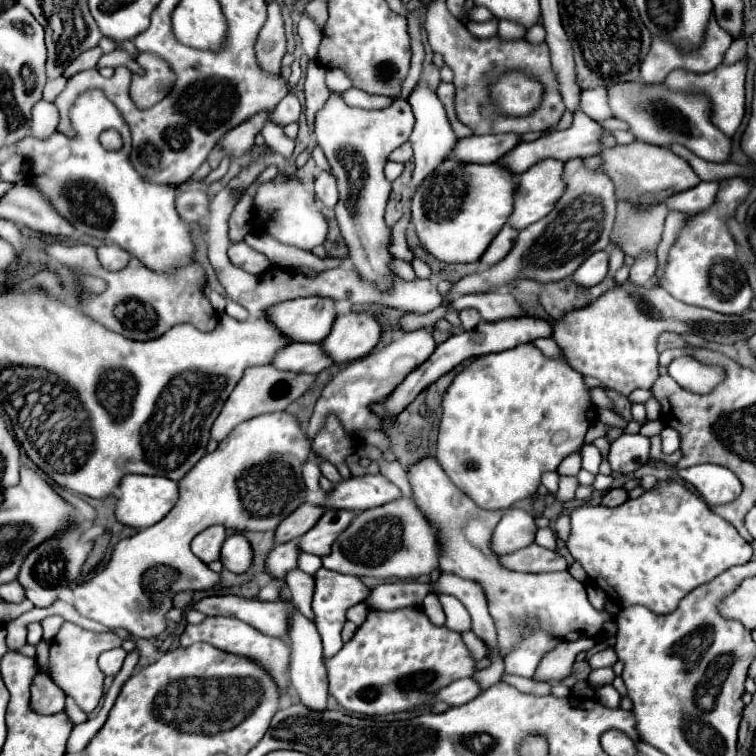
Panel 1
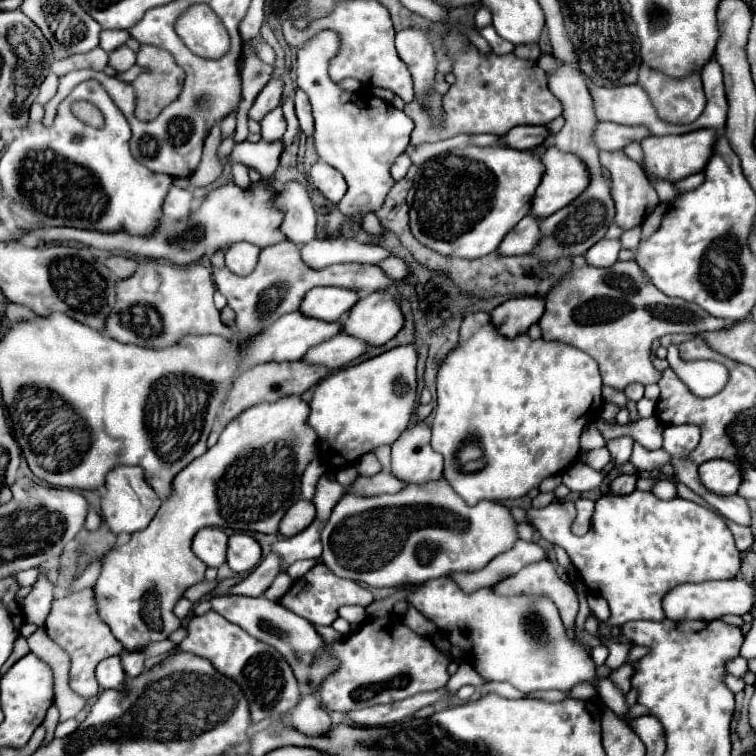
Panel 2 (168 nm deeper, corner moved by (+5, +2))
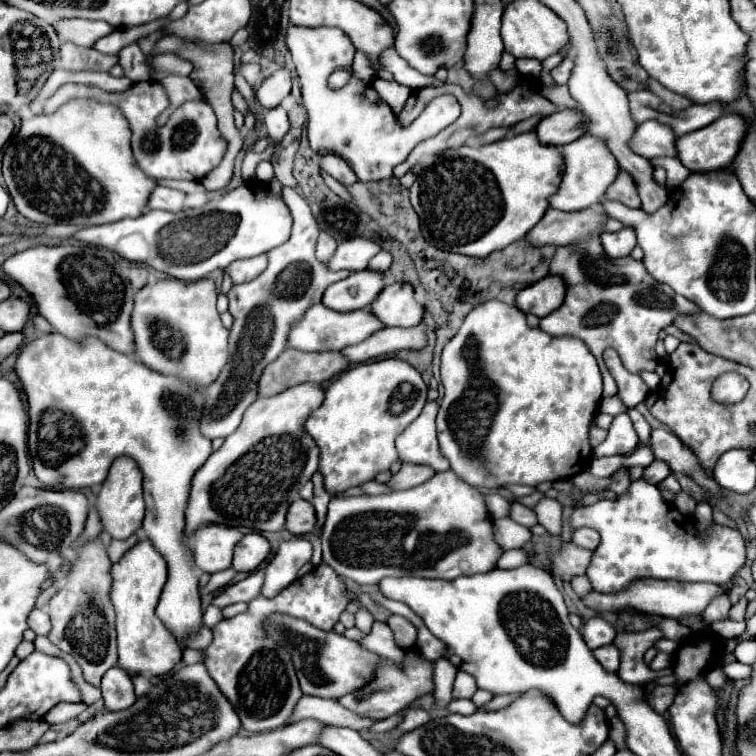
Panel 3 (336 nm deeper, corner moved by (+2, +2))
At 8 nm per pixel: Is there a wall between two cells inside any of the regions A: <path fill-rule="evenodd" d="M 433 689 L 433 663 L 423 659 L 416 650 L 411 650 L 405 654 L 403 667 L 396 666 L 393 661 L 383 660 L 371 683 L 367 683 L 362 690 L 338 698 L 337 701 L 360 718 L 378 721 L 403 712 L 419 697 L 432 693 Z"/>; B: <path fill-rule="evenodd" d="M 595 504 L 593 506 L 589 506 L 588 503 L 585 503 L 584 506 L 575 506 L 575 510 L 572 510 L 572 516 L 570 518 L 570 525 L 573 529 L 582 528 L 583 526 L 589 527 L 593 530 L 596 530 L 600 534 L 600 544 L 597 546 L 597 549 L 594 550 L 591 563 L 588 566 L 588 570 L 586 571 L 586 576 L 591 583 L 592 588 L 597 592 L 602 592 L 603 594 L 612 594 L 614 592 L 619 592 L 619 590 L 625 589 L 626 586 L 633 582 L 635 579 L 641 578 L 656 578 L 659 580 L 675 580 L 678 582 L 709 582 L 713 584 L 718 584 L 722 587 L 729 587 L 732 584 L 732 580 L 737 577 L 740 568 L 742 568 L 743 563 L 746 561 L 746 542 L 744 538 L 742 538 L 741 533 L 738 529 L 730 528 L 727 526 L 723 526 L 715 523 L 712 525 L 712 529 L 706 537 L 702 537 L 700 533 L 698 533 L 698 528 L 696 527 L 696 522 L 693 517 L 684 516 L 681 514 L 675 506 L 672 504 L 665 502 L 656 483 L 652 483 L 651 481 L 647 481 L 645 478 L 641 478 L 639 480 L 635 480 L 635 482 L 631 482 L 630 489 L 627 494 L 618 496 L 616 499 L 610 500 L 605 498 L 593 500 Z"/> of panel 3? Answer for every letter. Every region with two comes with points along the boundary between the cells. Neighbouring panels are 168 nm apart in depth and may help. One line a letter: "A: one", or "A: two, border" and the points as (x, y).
A: one
B: one

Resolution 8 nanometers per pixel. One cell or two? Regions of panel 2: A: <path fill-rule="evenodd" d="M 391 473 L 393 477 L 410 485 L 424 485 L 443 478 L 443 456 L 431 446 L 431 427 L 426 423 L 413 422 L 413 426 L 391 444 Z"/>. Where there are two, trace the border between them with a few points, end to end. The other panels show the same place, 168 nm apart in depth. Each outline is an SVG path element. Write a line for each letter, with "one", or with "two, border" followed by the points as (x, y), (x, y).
A: one

